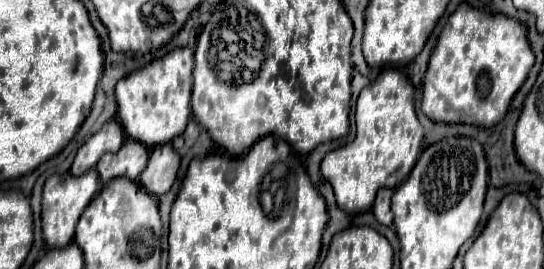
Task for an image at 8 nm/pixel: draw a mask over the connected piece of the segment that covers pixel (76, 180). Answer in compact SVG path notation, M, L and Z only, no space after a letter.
M95 169L83 173L81 177L73 177L71 173L65 175L51 175L43 187L43 213L41 213L41 227L43 237L49 249L67 247L75 237L75 225L85 211L85 207L91 203L91 199L101 191L101 181Z

